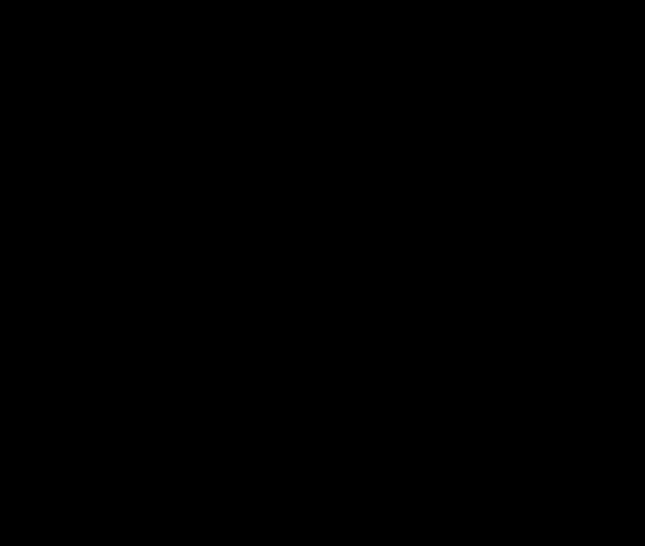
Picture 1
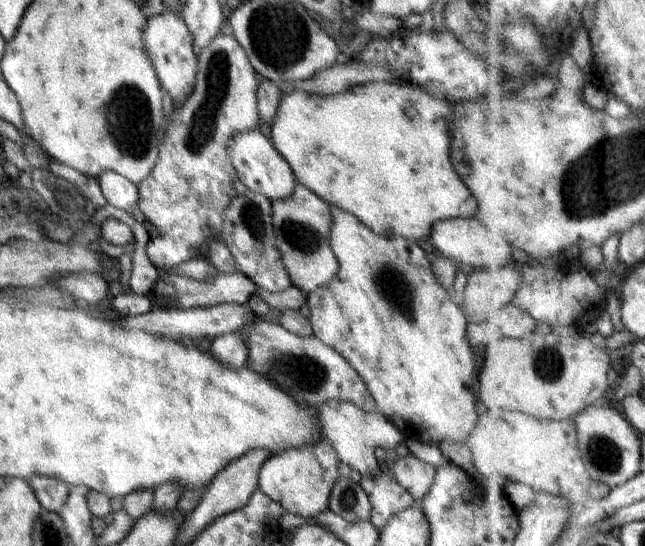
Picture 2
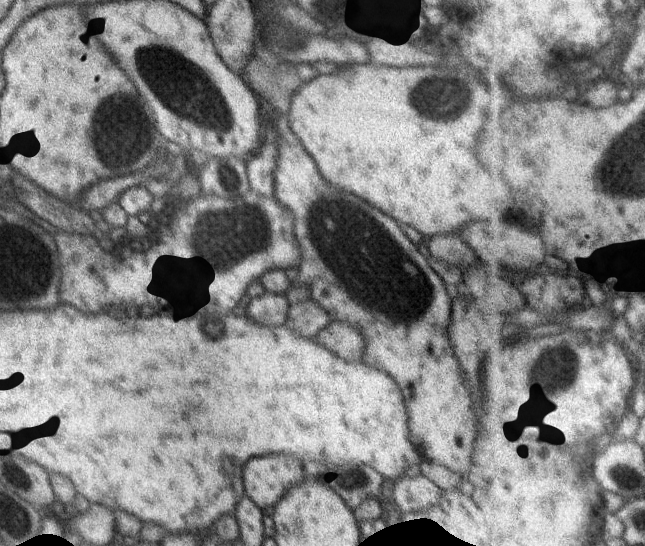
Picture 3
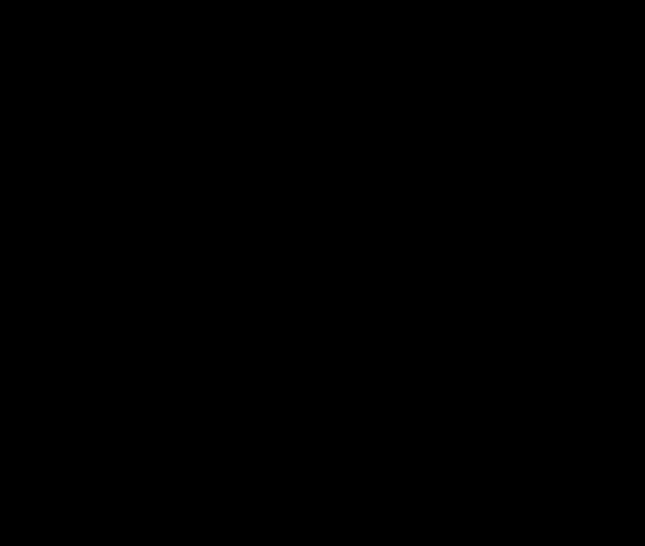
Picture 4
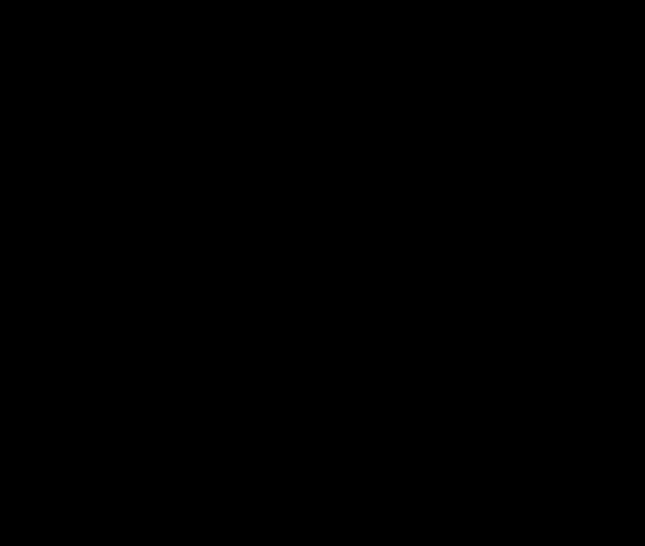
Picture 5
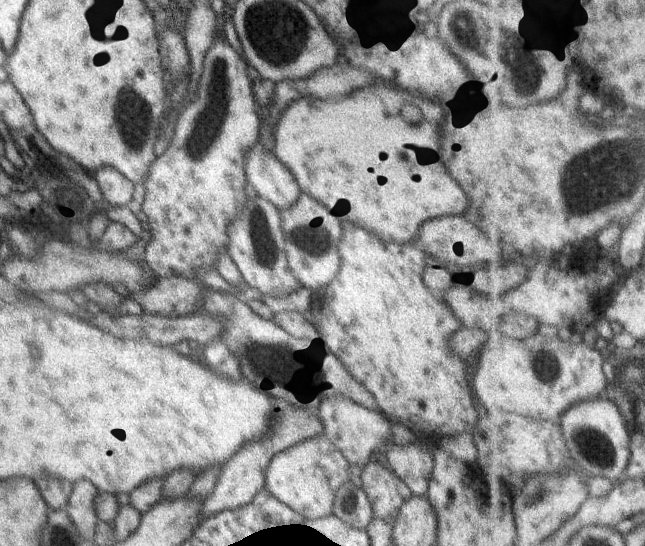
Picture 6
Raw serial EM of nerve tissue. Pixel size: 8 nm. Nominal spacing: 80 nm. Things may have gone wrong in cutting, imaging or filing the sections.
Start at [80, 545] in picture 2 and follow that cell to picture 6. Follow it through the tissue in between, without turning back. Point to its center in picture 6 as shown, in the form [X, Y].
[81, 511]

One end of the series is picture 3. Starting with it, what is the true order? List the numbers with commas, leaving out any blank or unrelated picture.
3, 2, 6

